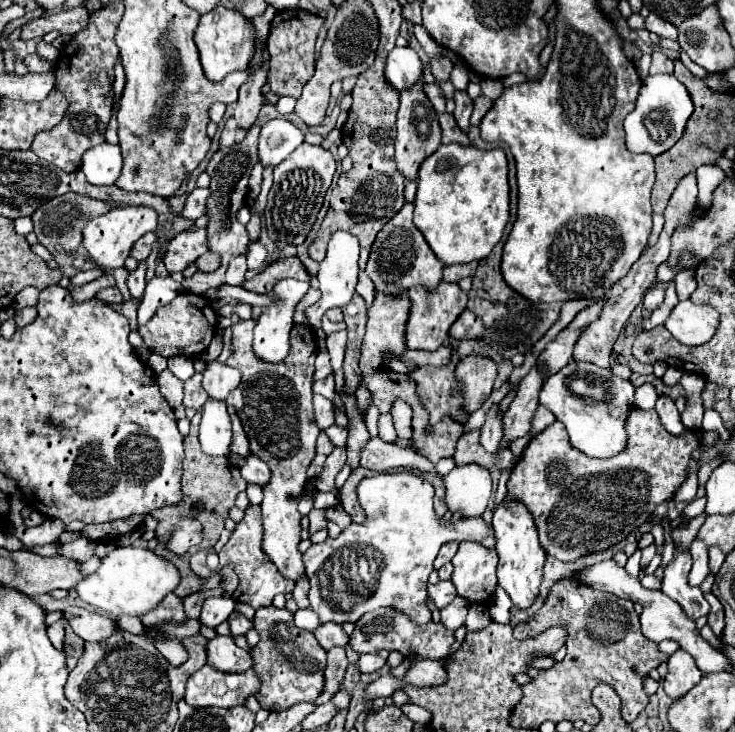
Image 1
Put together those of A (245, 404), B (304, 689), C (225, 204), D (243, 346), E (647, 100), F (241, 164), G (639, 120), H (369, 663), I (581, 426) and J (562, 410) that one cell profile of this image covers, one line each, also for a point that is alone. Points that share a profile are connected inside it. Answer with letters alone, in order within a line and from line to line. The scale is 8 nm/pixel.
A D
B
C F
E G
H
I J

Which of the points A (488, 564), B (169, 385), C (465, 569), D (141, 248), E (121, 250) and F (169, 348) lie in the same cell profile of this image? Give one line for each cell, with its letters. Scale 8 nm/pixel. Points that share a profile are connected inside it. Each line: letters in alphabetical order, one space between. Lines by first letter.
A C
B
D
E
F

